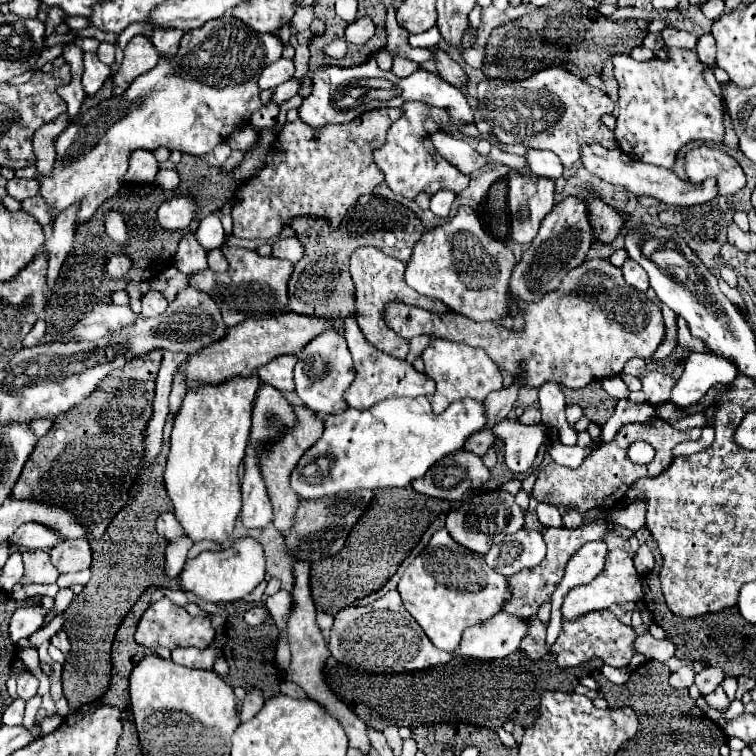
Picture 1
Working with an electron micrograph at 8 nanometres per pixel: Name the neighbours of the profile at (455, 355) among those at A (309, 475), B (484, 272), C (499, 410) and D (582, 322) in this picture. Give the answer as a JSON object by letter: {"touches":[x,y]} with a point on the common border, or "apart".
{"A":{"touches":[451,403]},"B":"apart","C":{"touches":[493,391]},"D":{"touches":[472,347]}}

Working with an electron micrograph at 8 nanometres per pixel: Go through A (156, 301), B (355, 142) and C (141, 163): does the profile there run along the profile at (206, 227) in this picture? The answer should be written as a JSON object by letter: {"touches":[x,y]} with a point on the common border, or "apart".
{"A":"apart","B":{"touches":[234,205]},"C":"apart"}

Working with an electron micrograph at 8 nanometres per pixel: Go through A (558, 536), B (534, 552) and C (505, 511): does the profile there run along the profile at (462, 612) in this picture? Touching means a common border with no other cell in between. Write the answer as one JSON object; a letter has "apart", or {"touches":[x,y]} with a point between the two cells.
{"A":{"touches":[509,593]},"B":{"touches":[492,568]},"C":{"touches":[460,543]}}

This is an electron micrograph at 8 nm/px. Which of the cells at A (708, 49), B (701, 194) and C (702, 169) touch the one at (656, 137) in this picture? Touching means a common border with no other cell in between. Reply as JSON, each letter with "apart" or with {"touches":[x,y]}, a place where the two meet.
{"A":{"touches":[699,59]},"B":{"touches":[641,161]},"C":{"touches":[708,143]}}

